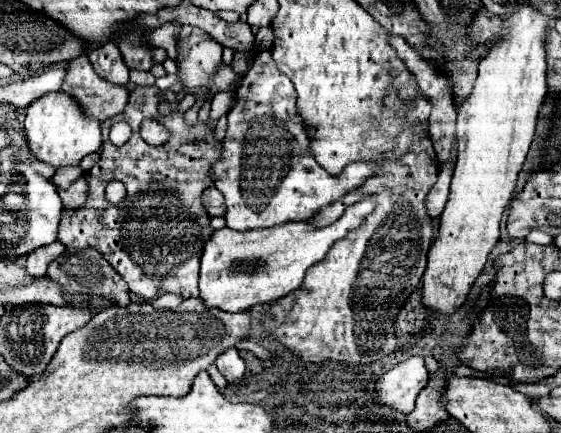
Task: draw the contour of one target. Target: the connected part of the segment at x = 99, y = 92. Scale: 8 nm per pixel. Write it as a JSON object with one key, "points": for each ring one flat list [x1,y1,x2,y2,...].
{"points":[[85,54,67,64,65,80,59,90,79,102,83,114,97,122,123,112,129,98,125,88,111,86,111,82,99,78]]}

